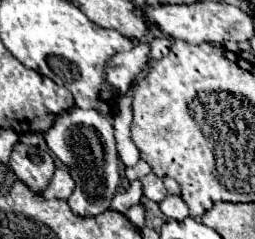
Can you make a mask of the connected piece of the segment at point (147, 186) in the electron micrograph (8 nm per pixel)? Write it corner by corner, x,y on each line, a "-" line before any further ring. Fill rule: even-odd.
146,174
144,178
142,178
142,186
144,186
144,196
148,198
148,200
152,200
152,202
162,202
164,198
166,198
166,188
164,188
164,184
162,184
162,180
156,176
156,174

